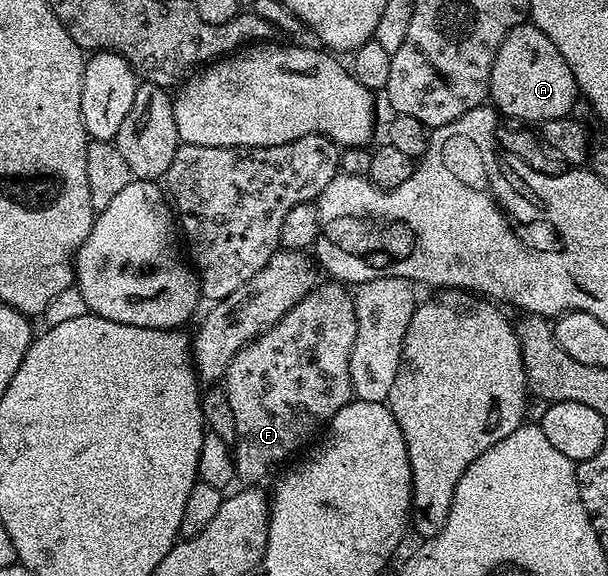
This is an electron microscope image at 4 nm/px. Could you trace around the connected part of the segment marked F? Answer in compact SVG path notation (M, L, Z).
M324 280L300 303L294 304L275 326L258 335L233 356L227 370L226 391L237 424L234 457L236 477L241 483L260 484L279 462L287 463L287 458L319 426L327 427L332 417L347 402L353 401L350 362L357 334L353 291L345 283Z

